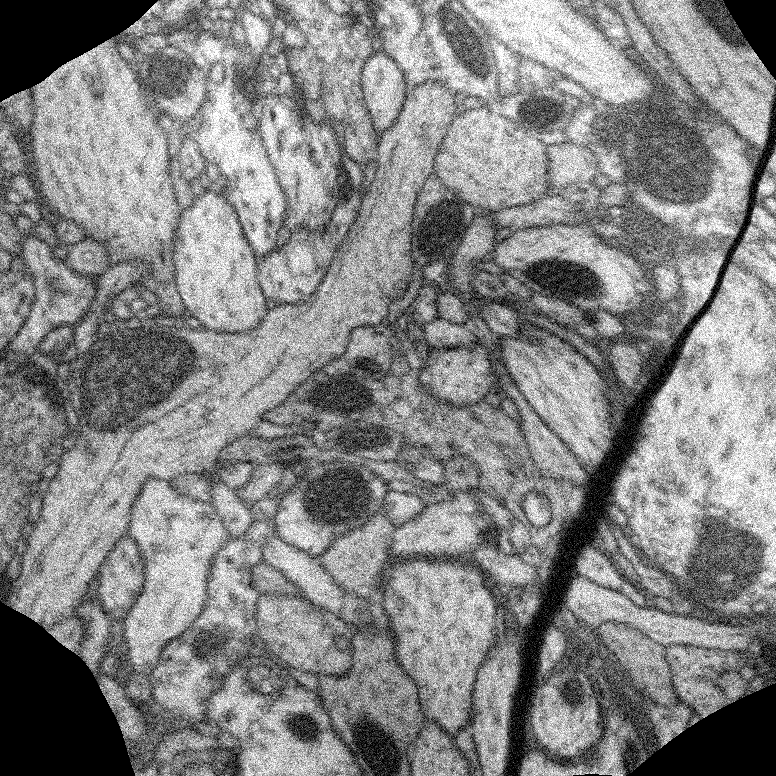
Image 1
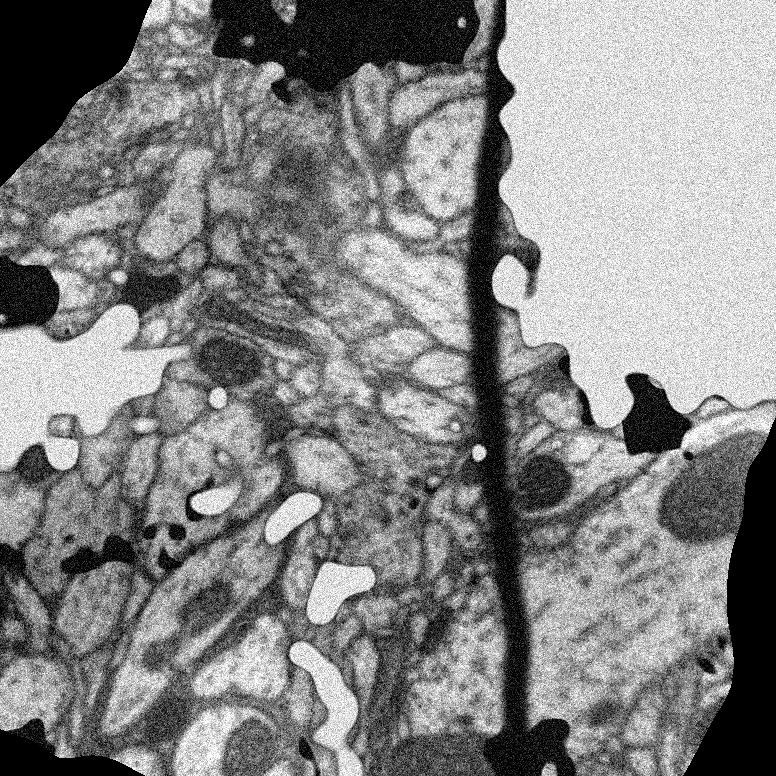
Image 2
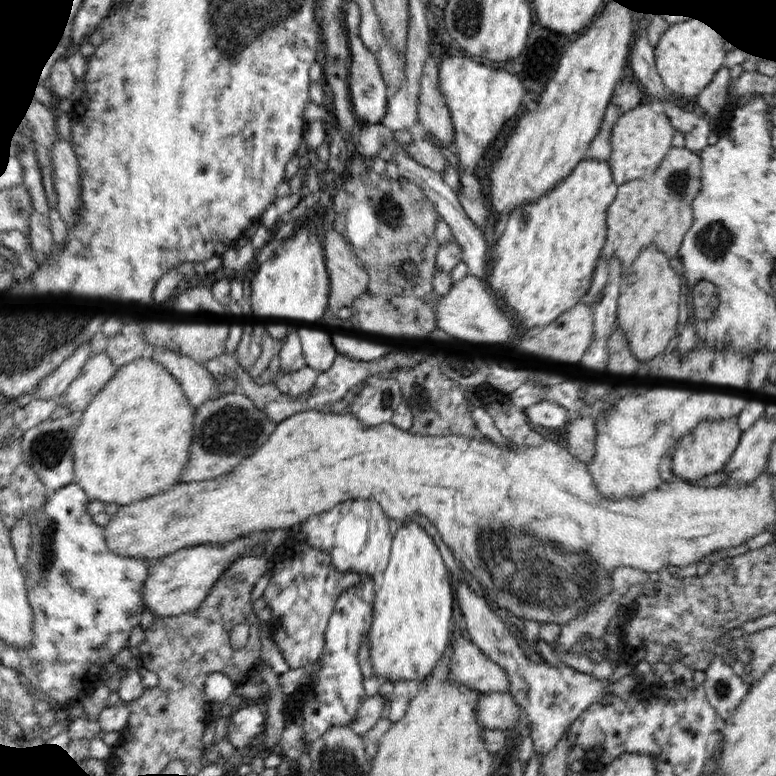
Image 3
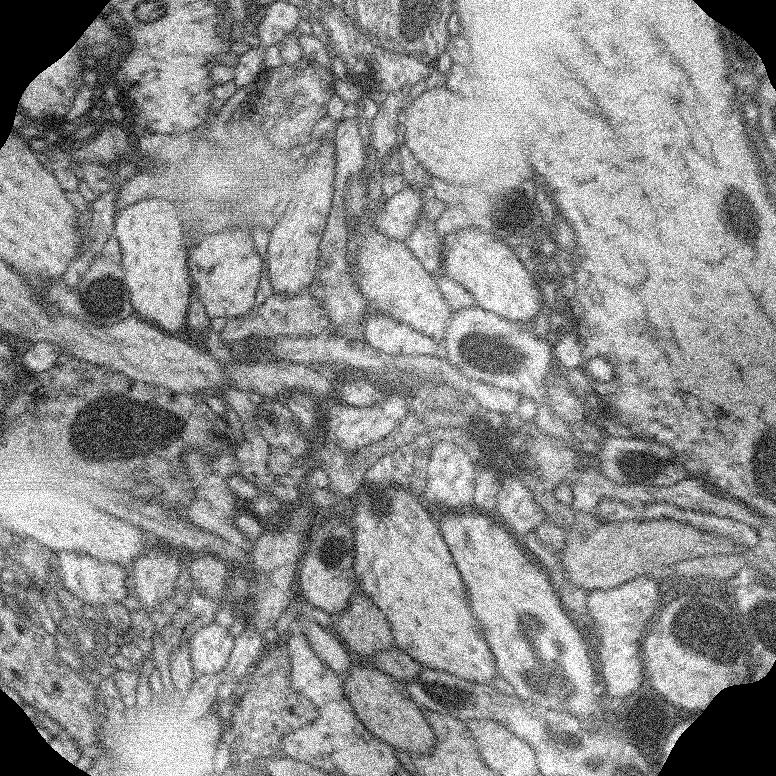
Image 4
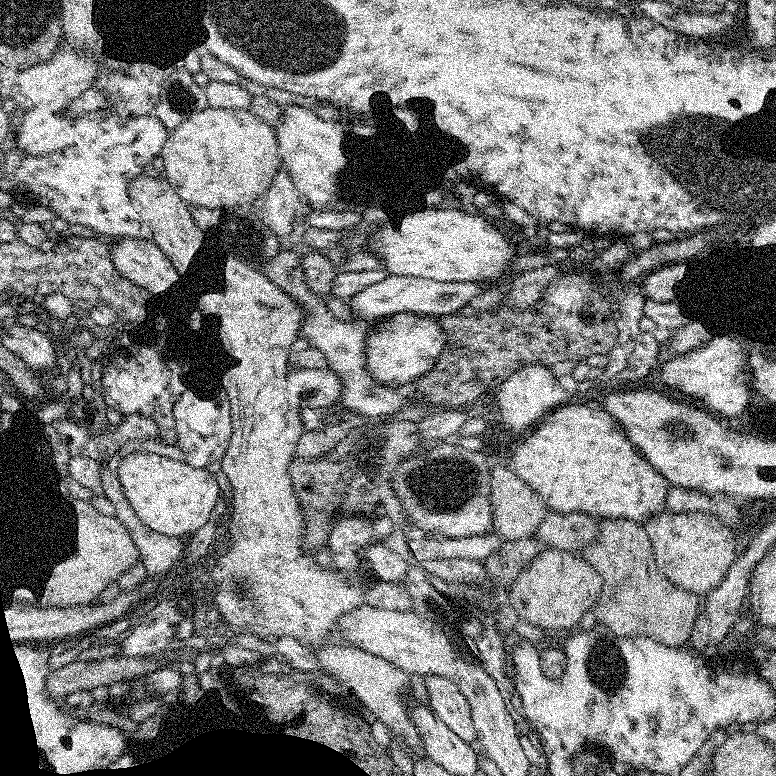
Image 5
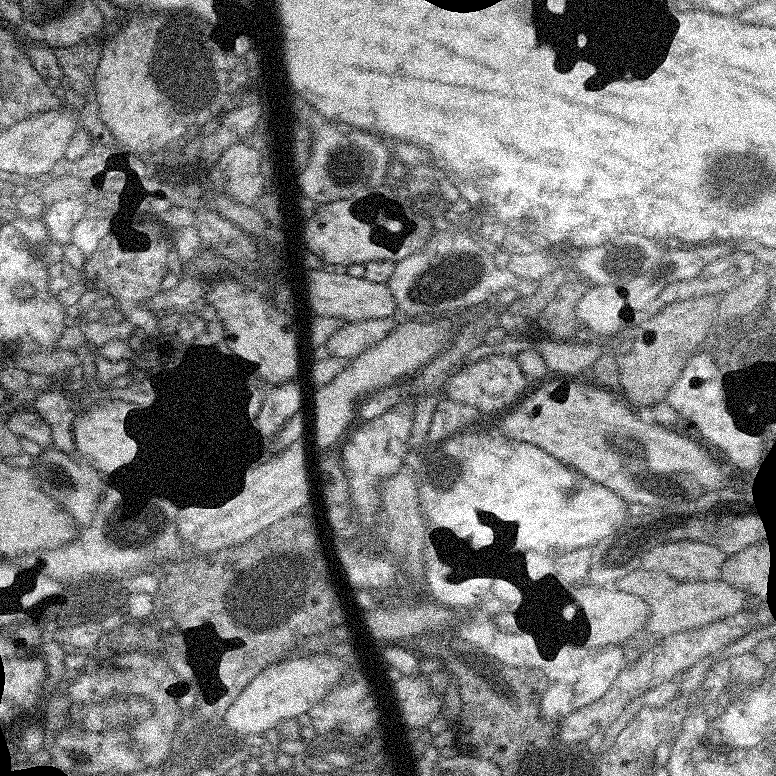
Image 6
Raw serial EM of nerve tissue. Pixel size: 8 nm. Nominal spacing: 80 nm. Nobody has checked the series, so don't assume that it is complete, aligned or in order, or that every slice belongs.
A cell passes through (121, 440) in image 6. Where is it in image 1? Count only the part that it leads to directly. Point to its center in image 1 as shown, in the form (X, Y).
(217, 282)

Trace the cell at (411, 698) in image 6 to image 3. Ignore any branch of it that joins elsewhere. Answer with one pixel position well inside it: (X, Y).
(709, 448)

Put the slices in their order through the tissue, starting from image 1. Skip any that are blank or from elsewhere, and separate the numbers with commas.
1, 3, 5, 2, 4, 6

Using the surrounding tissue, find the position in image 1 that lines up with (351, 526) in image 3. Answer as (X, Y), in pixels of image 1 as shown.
(307, 266)

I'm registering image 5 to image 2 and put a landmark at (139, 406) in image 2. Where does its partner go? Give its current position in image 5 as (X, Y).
(534, 556)

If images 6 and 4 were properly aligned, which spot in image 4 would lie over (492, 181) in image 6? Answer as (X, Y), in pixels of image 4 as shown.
(603, 315)

